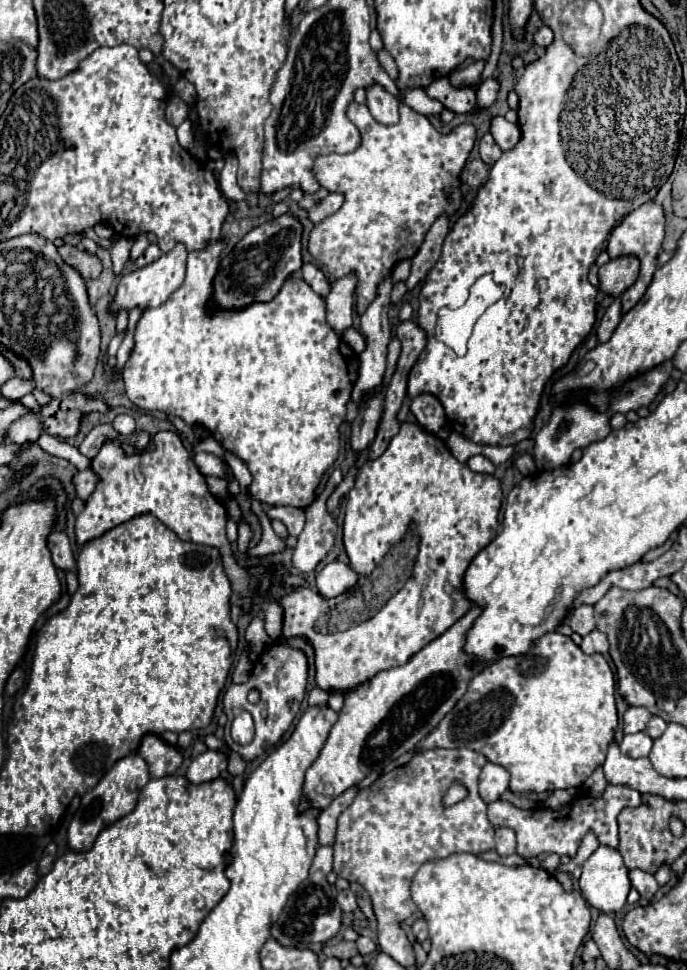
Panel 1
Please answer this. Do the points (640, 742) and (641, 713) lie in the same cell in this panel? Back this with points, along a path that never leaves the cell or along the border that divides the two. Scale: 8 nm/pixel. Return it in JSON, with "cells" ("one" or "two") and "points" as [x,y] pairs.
{"cells":"two","points":[[622,735],[635,734],[636,732],[644,731]]}

